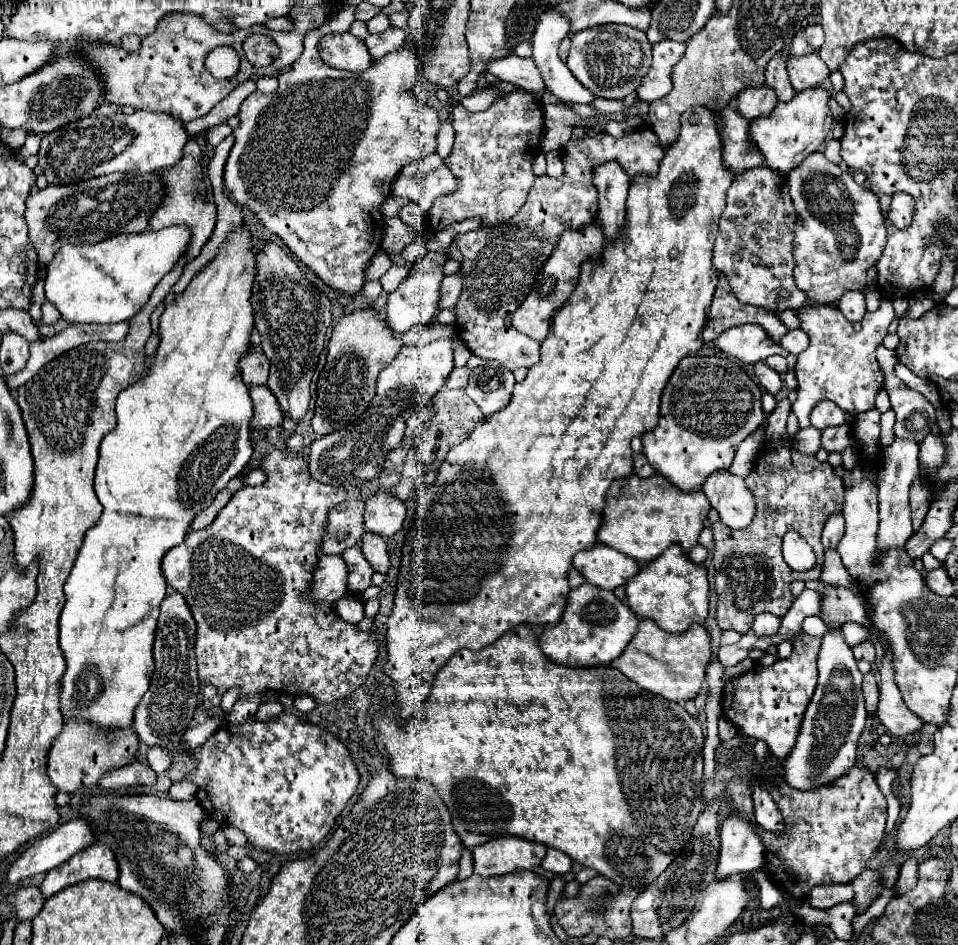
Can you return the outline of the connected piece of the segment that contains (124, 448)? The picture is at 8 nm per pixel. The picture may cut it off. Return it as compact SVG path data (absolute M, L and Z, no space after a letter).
M241 227L233 235L229 235L229 239L219 247L217 257L191 279L187 289L179 295L179 299L165 307L165 313L161 317L161 327L159 327L161 343L159 343L153 367L143 377L143 381L127 387L117 397L117 427L113 433L107 433L101 441L97 475L95 475L95 493L103 505L103 513L101 513L99 521L95 523L95 527L91 527L85 533L85 539L77 553L71 575L65 581L65 599L67 601L63 605L61 619L59 619L59 645L65 655L65 663L67 663L67 669L61 677L61 693L59 693L61 715L65 721L79 719L79 721L87 721L87 723L95 725L97 729L127 729L133 725L135 709L137 709L141 697L145 695L145 691L149 689L149 679L155 669L153 639L155 639L155 627L157 627L157 617L159 617L159 605L165 599L165 579L161 577L161 559L165 557L165 553L171 547L179 545L185 539L195 515L207 507L205 503L211 505L215 495L229 483L229 479L237 477L245 469L245 465L249 463L249 459L253 455L251 427L249 427L253 405L251 405L251 397L247 393L249 387L243 383L243 379L239 377L239 369L237 369L239 357L243 357L243 353L251 345L249 335L253 329L253 309L251 309L249 297L251 297L253 275L255 275L255 259L253 259L253 247L251 247L251 233L245 227Z

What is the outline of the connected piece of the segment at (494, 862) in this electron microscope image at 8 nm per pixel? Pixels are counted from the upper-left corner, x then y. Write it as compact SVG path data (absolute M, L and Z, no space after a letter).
M503 835L473 849L475 873L483 877L505 875L511 871L537 867L547 853L547 847L537 841L527 841L515 835Z

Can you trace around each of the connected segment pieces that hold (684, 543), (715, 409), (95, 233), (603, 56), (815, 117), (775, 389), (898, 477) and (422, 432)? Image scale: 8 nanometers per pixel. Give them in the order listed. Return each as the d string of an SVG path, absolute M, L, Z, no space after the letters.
M633 475L633 477L621 477L615 479L607 491L607 507L603 511L603 525L599 527L597 539L599 543L613 547L633 559L639 561L653 561L655 557L659 557L669 545L679 543L683 547L685 553L689 553L693 549L693 545L699 539L699 533L703 531L703 521L707 519L707 513L711 509L707 497L699 491L699 493L679 493L675 489L667 491L667 481L661 475L655 475L651 479L645 479L647 483L641 485L641 481Z
M689 355L677 365L663 389L659 425L643 435L643 455L675 487L697 491L711 473L729 469L737 445L761 423L761 389L737 361Z
M111 173L107 177L97 177L91 181L83 181L77 185L47 185L37 193L29 195L25 221L29 225L29 239L37 251L39 263L45 267L55 251L65 243L99 243L103 239L121 235L121 233L141 233L147 229L147 221L155 213L161 203L161 181L159 173L147 175L127 175L127 173Z
M601 25L579 31L571 39L567 67L595 95L623 101L637 91L651 65L651 43L645 33L629 25Z
M821 87L805 89L795 93L795 97L787 103L779 101L771 115L767 117L757 117L751 121L751 139L759 147L759 151L767 159L767 167L787 175L793 167L797 167L807 155L815 153L823 141L827 139L833 119L831 119L831 109L829 109L829 91Z
M763 361L755 363L753 371L755 371L755 377L759 379L759 385L761 385L767 393L777 395L777 393L781 391L781 387L783 387L783 379L781 379L781 375L779 375L777 371L773 371L771 367L767 367Z
M895 437L891 445L883 447L881 451L881 469L879 469L879 549L883 553L887 549L903 549L903 545L909 541L913 529L911 529L911 515L909 515L909 487L919 477L919 463L917 463L919 445L913 439L901 439Z
M441 389L441 391L433 397L433 405L435 405L435 415L431 417L431 421L429 421L427 427L419 427L419 429L415 431L415 435L413 435L415 445L413 445L413 447L415 447L417 457L419 457L419 461L421 461L423 465L437 469L437 467L443 463L447 451L449 451L453 445L457 445L459 441L463 441L463 439L471 433L471 429L473 429L479 421L483 421L485 415L483 415L481 409L471 401L471 397L467 397L461 389Z

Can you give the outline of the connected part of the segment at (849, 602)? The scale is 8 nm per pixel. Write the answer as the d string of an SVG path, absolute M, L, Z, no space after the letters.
M809 581L807 587L827 593L827 609L823 609L823 621L829 623L831 627L841 627L843 623L856 622L869 628L867 620L869 615L863 595L855 595L853 591L843 587L825 587L815 581Z

